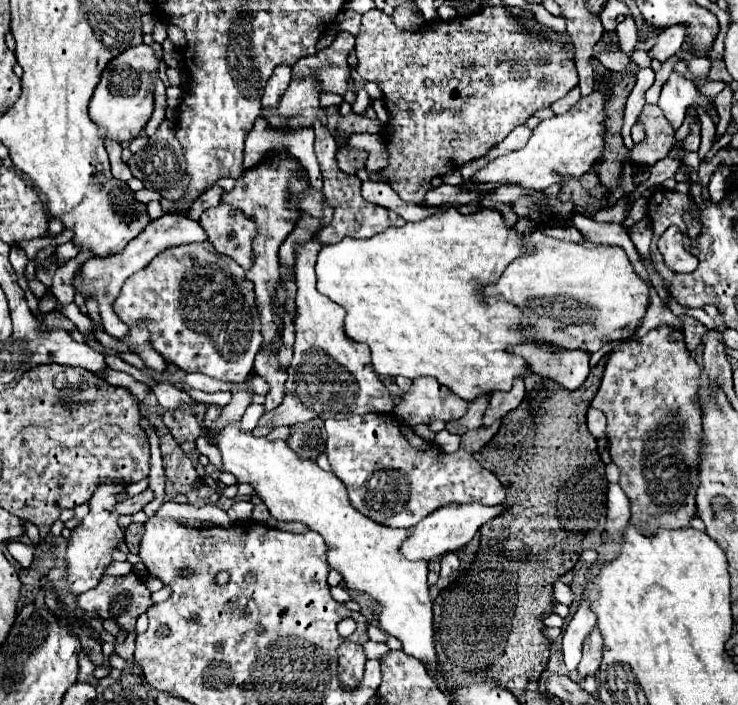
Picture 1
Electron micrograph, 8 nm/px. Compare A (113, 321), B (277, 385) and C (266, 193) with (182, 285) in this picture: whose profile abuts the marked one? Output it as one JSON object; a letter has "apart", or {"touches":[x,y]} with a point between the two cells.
{"A":{"touches":[141,269]},"B":{"touches":[254,361]},"C":{"touches":[257,308]}}

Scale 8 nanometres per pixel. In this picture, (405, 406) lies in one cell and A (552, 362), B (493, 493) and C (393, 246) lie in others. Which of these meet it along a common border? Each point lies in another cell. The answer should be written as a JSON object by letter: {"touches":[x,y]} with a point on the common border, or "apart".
{"A":"apart","B":{"touches":[402,421]},"C":{"touches":[443,385]}}

